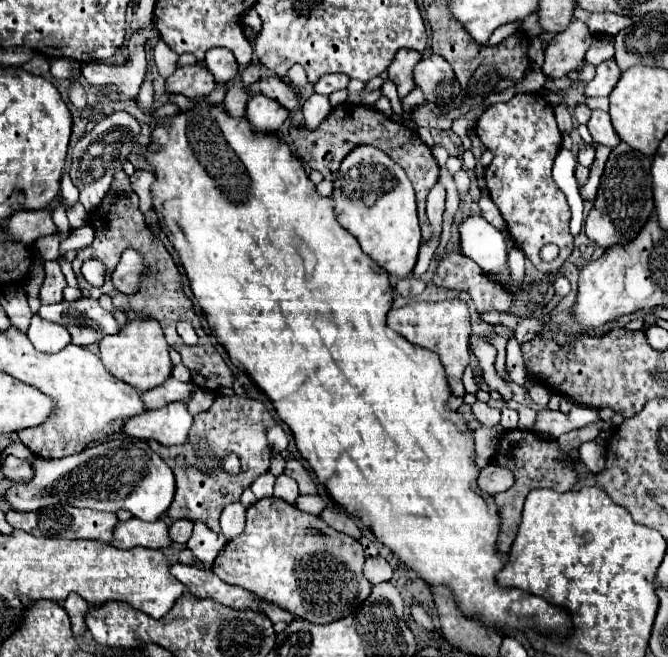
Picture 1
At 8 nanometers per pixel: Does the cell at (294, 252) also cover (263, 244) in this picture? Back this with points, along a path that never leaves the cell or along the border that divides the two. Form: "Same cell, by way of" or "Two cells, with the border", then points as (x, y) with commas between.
Same cell, by way of (279, 255)

